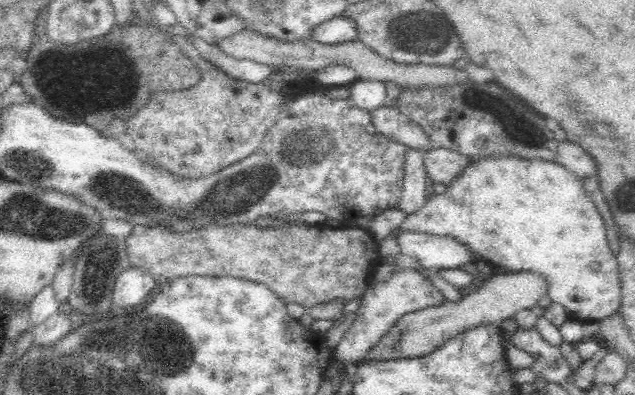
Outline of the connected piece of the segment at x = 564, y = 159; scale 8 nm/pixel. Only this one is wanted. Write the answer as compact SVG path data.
M564 140L558 143L555 161L581 179L585 176L594 176L596 173L596 164L590 154L572 141Z

